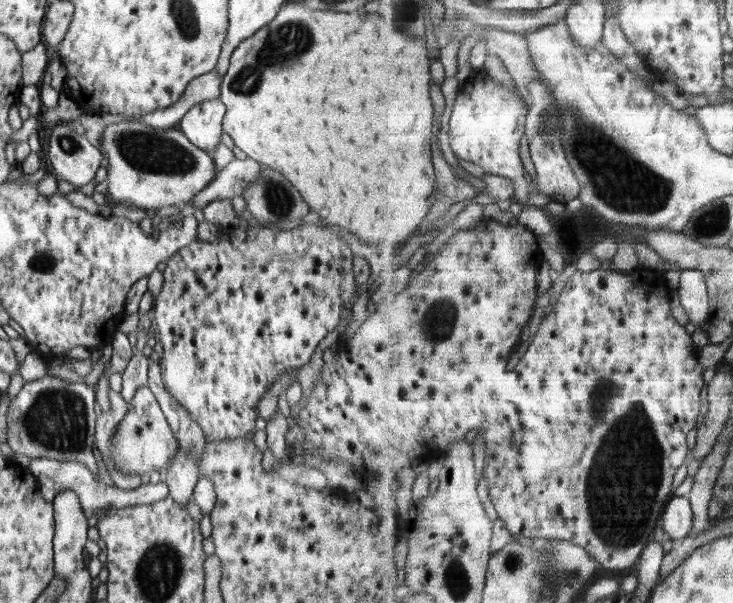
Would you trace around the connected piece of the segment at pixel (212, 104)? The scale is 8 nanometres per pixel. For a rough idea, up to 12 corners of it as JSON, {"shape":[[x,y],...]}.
{"shape":[[225,104],[192,107],[177,128],[212,153],[221,142]]}

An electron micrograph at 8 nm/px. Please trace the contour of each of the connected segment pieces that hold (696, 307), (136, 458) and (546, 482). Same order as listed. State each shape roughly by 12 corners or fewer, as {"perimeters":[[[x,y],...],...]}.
{"perimeters":[[[682,270],[680,298],[700,328],[712,319],[704,270]],[[136,390],[109,442],[120,472],[165,473],[179,445],[157,398]],[[568,279],[488,406],[504,524],[632,568],[706,368],[672,300]]]}

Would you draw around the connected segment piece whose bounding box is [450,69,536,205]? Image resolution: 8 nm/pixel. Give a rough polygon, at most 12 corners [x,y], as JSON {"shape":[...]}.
{"shape":[[488,70],[460,88],[457,156],[535,192],[522,156],[529,102]]}

